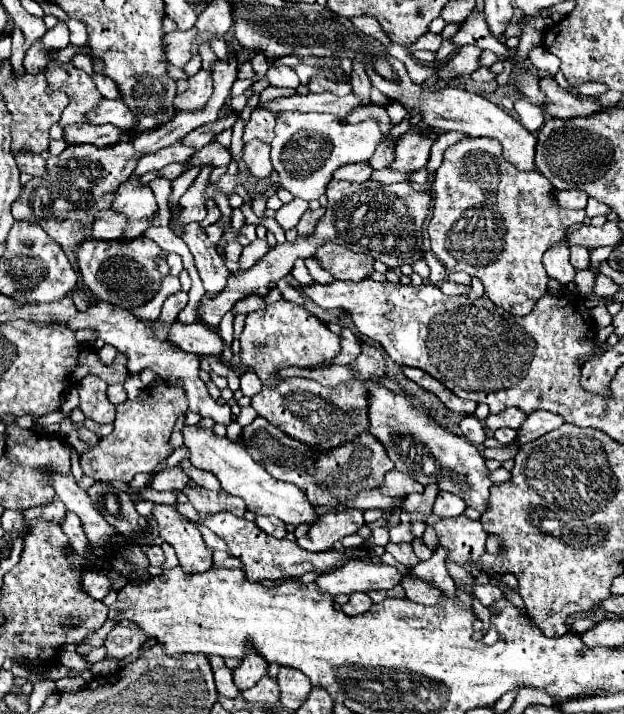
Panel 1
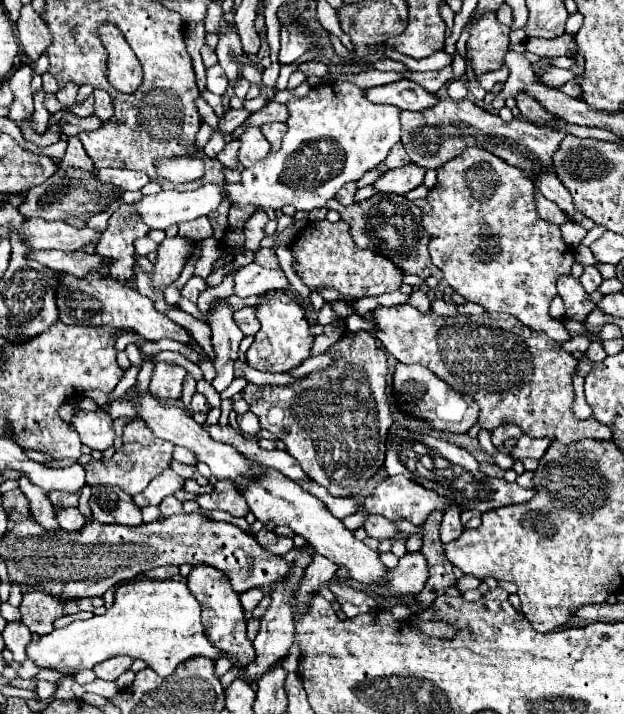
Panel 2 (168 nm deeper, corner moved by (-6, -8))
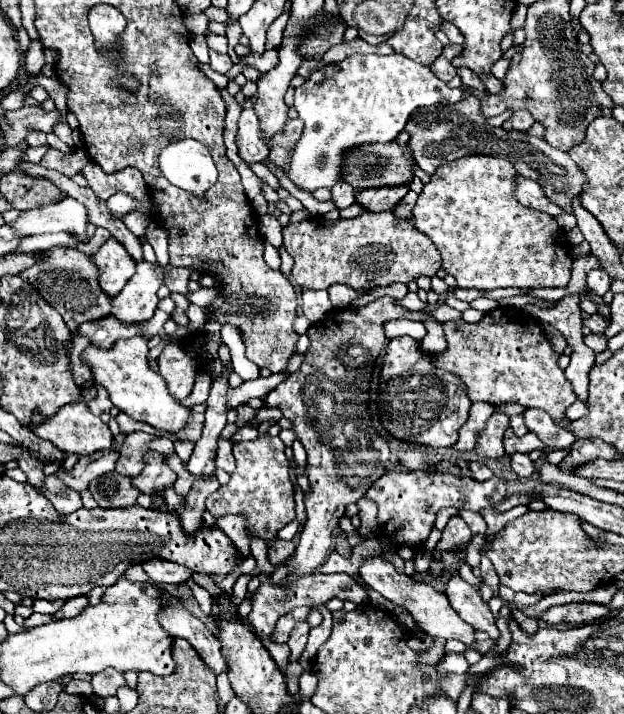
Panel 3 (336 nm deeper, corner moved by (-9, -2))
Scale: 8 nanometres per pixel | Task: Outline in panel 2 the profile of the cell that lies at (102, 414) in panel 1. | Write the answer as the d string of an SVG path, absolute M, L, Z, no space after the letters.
M80 410L74 414L70 424L76 428L80 442L92 450L102 452L108 446L112 446L112 442L114 442L112 418L108 414L104 414L104 410L98 410L98 412Z

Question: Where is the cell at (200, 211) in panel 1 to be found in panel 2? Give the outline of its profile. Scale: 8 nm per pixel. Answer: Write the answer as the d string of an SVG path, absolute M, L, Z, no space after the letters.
M182 236L166 238L158 248L158 258L152 270L152 284L156 290L166 290L182 272L184 262L190 254L188 240Z

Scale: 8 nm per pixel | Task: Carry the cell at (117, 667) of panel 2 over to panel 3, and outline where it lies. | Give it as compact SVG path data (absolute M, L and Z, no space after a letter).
M107 668L107 670L103 670L103 672L93 674L91 684L93 684L93 688L95 688L95 694L97 694L99 698L105 698L105 696L113 696L119 686L125 686L125 676L123 676L123 672L119 672L119 670Z

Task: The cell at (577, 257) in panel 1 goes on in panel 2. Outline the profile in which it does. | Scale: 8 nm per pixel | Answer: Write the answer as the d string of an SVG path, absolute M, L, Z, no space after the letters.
M586 266L586 268L584 268L584 274L580 276L580 284L584 286L584 290L586 290L588 294L592 294L592 292L596 292L596 290L600 288L602 276L600 276L600 272L596 270L596 266Z

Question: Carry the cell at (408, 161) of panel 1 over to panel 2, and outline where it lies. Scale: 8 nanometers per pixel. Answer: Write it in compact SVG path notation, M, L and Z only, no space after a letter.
M408 164L402 168L394 168L394 170L386 170L374 184L372 188L380 194L406 194L410 190L414 190L416 186L422 184L424 180L424 172L422 168L418 168L416 164Z

